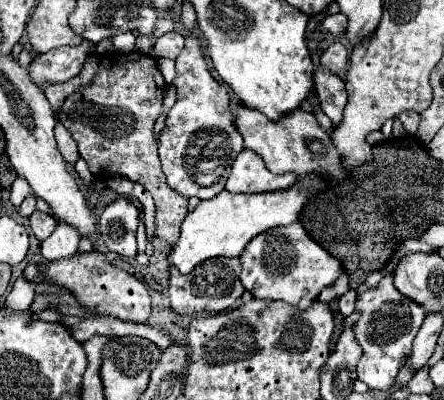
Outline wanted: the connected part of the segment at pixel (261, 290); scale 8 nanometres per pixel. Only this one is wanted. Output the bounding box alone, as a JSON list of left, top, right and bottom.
[239,222,343,308]

